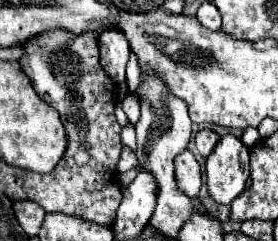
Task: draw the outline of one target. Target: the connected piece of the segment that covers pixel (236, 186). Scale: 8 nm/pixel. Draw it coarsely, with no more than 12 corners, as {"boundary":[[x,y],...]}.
{"boundary":[[232,134],[206,158],[208,192],[220,204],[242,194],[250,148]]}

